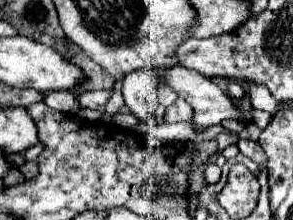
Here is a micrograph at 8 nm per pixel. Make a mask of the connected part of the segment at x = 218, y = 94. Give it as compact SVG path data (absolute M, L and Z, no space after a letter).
M174 65L164 71L162 81L176 91L178 97L184 97L194 109L194 123L198 127L220 125L224 119L238 119L244 121L234 107L232 99L226 95L224 89L218 87L212 79L184 69L182 65Z

